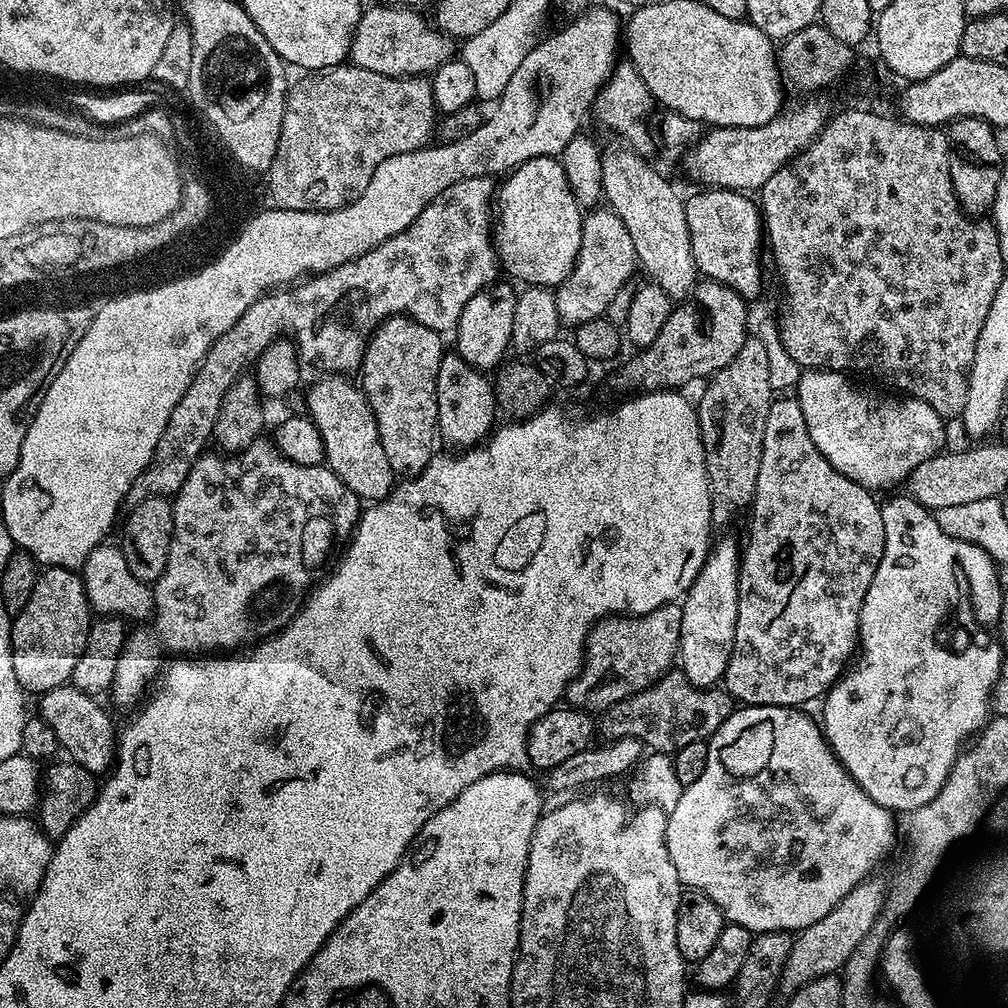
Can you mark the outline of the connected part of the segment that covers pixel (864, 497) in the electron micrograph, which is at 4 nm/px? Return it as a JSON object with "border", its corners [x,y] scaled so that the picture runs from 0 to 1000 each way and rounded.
{"border":[[[782,391],[767,396],[764,411],[760,411],[760,432],[756,434],[756,458],[752,458],[750,485],[746,491],[744,509],[746,521],[742,524],[742,541],[739,539],[734,553],[734,576],[732,577],[732,617],[728,625],[728,641],[724,655],[718,666],[716,682],[727,695],[738,700],[776,700],[788,702],[798,700],[801,694],[813,695],[821,684],[837,670],[839,656],[850,646],[853,633],[853,606],[856,594],[871,565],[872,556],[877,549],[877,523],[875,522],[874,497],[868,496],[866,489],[857,481],[839,474],[808,442],[804,427],[800,427],[800,414],[789,392]]]}

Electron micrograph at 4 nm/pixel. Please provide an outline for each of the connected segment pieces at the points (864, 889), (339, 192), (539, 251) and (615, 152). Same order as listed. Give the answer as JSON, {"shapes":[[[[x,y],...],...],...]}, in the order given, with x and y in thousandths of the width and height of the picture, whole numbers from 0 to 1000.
{"shapes":[[[[869,867],[862,868],[854,877],[846,879],[839,887],[839,891],[835,891],[835,895],[831,895],[831,899],[827,899],[827,903],[819,907],[819,911],[808,915],[802,921],[793,922],[792,928],[786,934],[784,946],[777,956],[771,976],[773,983],[785,988],[807,972],[836,961],[843,946],[848,944],[850,938],[853,937],[853,932],[871,912],[877,899],[878,888],[879,877],[876,877]]],[[[348,62],[336,63],[333,67],[322,67],[319,71],[311,71],[303,74],[303,79],[298,79],[289,84],[286,98],[282,100],[282,116],[280,117],[280,129],[276,137],[276,149],[269,167],[264,172],[266,178],[266,190],[270,193],[269,201],[275,206],[284,208],[300,208],[301,210],[326,210],[332,206],[341,206],[353,198],[367,185],[367,177],[371,177],[371,169],[375,164],[383,161],[383,157],[391,157],[391,153],[403,153],[407,149],[415,149],[426,142],[429,135],[429,126],[433,123],[435,110],[432,99],[429,96],[429,80],[424,74],[419,75],[384,75],[383,73],[371,73],[371,69],[355,67]]],[[[535,155],[509,167],[501,179],[504,180],[494,187],[494,209],[490,214],[490,238],[494,243],[495,265],[504,266],[505,272],[521,278],[521,283],[551,287],[565,272],[565,268],[569,268],[569,260],[577,244],[579,223],[577,205],[566,190],[557,160],[550,155]]],[[[607,137],[595,151],[598,197],[607,201],[604,202],[606,209],[611,210],[621,228],[625,228],[634,265],[640,266],[663,294],[682,295],[692,281],[692,271],[685,244],[685,224],[681,224],[680,195],[674,194],[670,185],[619,139]]]]}

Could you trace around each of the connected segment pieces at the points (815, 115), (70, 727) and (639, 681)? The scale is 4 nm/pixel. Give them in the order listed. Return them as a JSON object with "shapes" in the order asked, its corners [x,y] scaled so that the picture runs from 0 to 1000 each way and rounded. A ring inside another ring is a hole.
{"shapes":[[[[798,97],[795,103],[779,106],[774,114],[770,115],[764,121],[760,121],[756,125],[744,125],[743,127],[707,127],[703,126],[701,130],[695,134],[694,138],[682,148],[679,163],[687,171],[694,174],[695,184],[705,185],[707,187],[725,187],[728,190],[738,190],[747,187],[753,188],[757,187],[760,181],[764,181],[764,177],[768,177],[768,173],[772,173],[772,169],[776,169],[776,165],[780,165],[789,157],[794,150],[811,133],[816,130],[818,123],[823,118],[823,110],[821,111],[821,103],[817,99],[810,99],[813,97]]],[[[70,678],[58,681],[39,691],[38,709],[54,724],[66,753],[72,754],[86,766],[103,768],[112,761],[117,737],[117,722],[111,719],[111,710],[94,690],[71,682]]],[[[671,597],[658,599],[640,611],[604,609],[591,616],[584,626],[583,636],[579,638],[575,669],[563,679],[563,697],[576,706],[594,708],[606,698],[636,687],[668,662],[675,645],[676,629],[677,602]],[[593,681],[595,685],[589,685]]]]}

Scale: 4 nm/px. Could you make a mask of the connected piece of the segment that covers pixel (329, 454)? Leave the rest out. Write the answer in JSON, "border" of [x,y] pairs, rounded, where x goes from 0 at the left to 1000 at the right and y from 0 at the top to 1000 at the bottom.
{"border":[[[321,371],[318,377],[306,389],[306,416],[315,423],[315,431],[319,431],[321,443],[321,460],[359,498],[382,496],[389,490],[395,479],[395,473],[389,467],[383,446],[379,446],[379,435],[375,435],[373,413],[365,401],[365,396],[352,380],[349,381],[344,372]]]}

